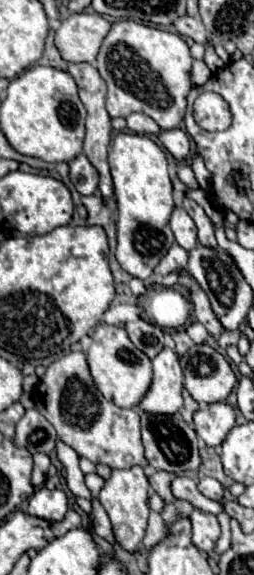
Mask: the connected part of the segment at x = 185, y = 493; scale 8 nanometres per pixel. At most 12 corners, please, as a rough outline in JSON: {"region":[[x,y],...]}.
{"region":[[173,478],[175,498],[189,500],[211,514],[223,512],[219,502],[199,494],[195,480]]}

